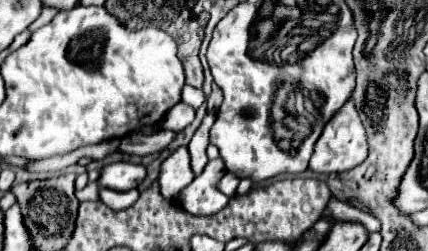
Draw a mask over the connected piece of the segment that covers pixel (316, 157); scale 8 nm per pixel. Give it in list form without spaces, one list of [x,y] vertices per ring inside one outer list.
[[[348,99],[342,105],[342,111],[326,123],[326,131],[322,131],[322,139],[318,139],[314,155],[310,157],[309,169],[318,173],[336,173],[336,171],[348,171],[356,165],[360,165],[368,155],[368,139],[366,139],[366,129],[362,127],[362,119],[354,107],[354,101]]]

